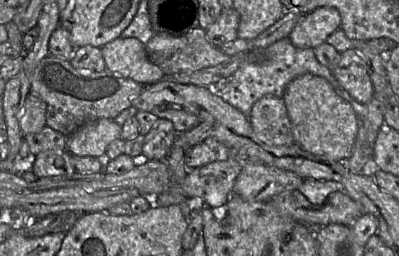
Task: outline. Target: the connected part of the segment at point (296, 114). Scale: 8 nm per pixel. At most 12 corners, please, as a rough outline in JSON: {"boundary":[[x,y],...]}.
{"boundary":[[323,77],[283,95],[298,145],[346,162],[359,119]]}

